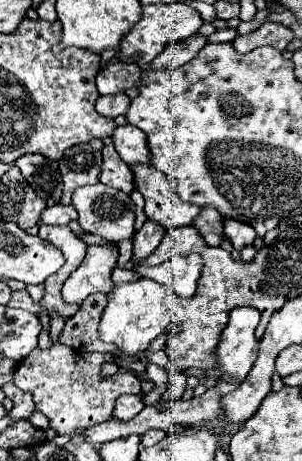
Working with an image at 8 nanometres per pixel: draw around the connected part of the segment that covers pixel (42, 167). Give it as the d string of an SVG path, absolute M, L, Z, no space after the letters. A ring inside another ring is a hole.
M26 154L20 156L20 160L16 160L16 166L40 198L52 198L54 202L60 202L64 184L58 170L58 162L46 160L40 154Z

